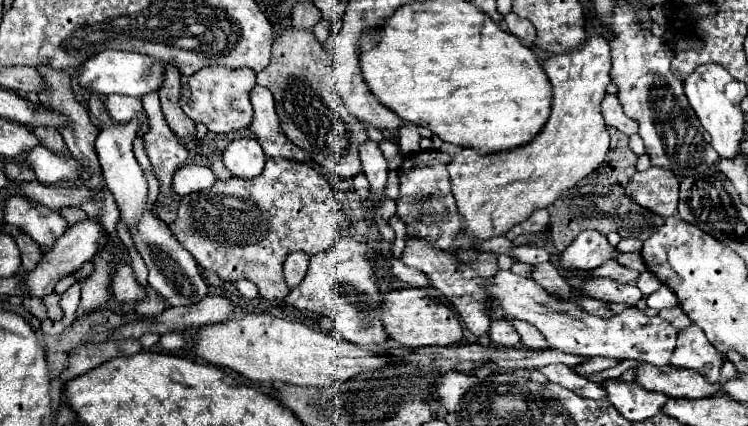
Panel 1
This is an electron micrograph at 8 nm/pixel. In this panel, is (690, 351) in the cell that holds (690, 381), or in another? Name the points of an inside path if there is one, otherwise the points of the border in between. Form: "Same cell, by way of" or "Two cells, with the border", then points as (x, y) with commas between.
Two cells, with the border (669, 365), (678, 369), (688, 369), (688, 371), (700, 372), (703, 376), (706, 376), (711, 382), (719, 382)

